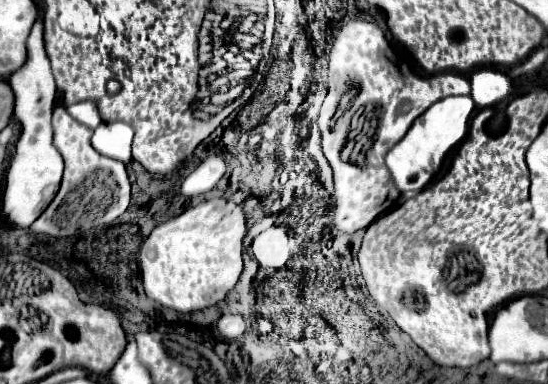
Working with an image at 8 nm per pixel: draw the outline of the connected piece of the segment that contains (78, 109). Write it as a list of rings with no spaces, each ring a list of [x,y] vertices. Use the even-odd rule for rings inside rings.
[[[94,101],[74,103],[74,105],[70,105],[68,113],[70,113],[76,121],[80,121],[80,123],[88,125],[90,129],[96,129],[96,125],[98,125],[98,123],[102,123],[102,119],[100,119],[100,115],[98,115],[98,109],[96,109]]]

